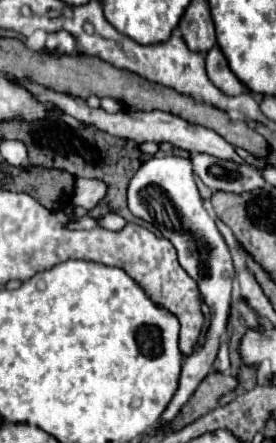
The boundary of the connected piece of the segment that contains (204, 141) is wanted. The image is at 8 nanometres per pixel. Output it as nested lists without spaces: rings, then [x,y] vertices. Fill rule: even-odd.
[[[23,80],[23,84],[27,86],[27,90],[31,90],[41,100],[53,102],[65,114],[69,114],[77,120],[83,120],[87,124],[93,124],[107,134],[113,134],[113,136],[119,136],[119,138],[129,138],[129,140],[135,140],[137,144],[147,142],[147,140],[149,142],[171,142],[173,146],[179,146],[179,148],[189,150],[193,154],[205,152],[205,154],[211,154],[211,156],[217,156],[217,158],[223,158],[223,160],[245,164],[245,160],[235,152],[235,146],[229,144],[225,138],[221,138],[217,132],[213,132],[209,128],[203,128],[203,126],[197,126],[197,124],[189,124],[183,118],[177,118],[173,114],[167,114],[167,112],[125,112],[125,110],[121,110],[117,114],[107,114],[103,108],[91,110],[87,106],[87,102],[81,100],[81,98],[73,98],[73,96],[67,96],[67,94],[57,94],[53,90],[45,90],[45,88],[29,82],[29,80]]]

